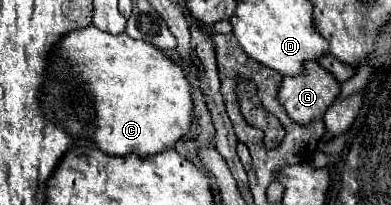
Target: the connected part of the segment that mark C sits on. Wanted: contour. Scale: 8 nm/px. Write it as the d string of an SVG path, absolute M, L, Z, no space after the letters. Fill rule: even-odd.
M94 25L68 33L52 57L44 111L62 121L72 135L90 139L110 155L154 155L182 139L194 121L190 83L172 57L126 33L112 35ZM76 85L94 99L96 119L84 125L72 113L68 95Z

